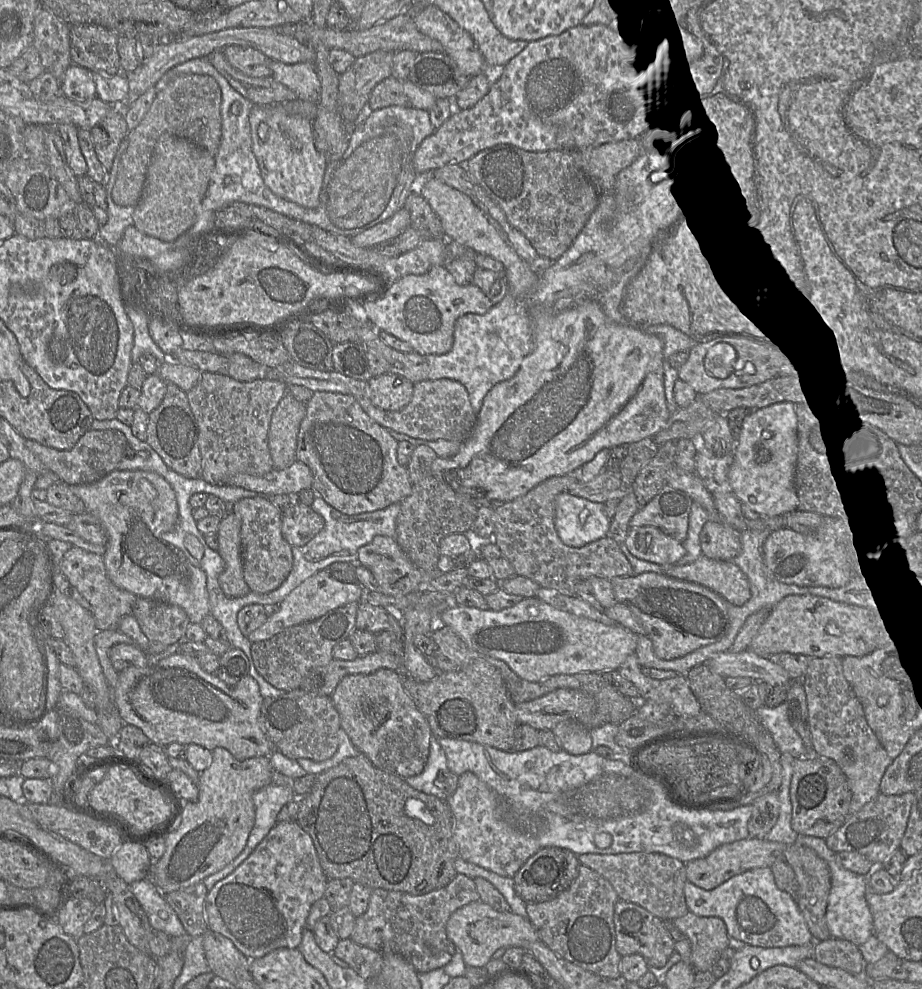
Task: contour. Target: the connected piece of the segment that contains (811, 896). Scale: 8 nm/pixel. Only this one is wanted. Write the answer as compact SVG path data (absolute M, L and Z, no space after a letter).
M791 844L786 848L783 858L793 868L798 881L797 904L806 924L816 941L831 937L826 922L828 897L831 891L831 871L827 862L812 848L805 845Z

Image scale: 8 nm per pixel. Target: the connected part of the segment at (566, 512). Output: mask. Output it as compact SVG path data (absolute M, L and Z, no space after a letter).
M564 491L555 499L555 527L561 541L580 548L608 535L611 519L605 514L604 504L590 501Z

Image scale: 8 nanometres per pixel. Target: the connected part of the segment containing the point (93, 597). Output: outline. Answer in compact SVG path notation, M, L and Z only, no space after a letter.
M72 546L56 566L90 604L90 611L94 616L98 632L117 629L121 618L132 614L133 605L138 597L112 583L106 573L103 555Z

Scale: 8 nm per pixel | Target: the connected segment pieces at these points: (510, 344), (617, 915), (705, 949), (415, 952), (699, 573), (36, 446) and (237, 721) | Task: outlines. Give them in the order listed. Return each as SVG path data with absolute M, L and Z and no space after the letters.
M477 268L474 284L492 301L493 307L485 314L469 313L460 317L455 323L454 344L451 351L435 355L426 355L430 365L427 380L452 379L462 383L468 390L475 413L479 413L488 392L501 381L511 378L520 368L522 361L534 349L534 331L527 301L510 294L506 271L494 271Z
M618 900L614 907L616 950L622 956L642 956L649 967L664 967L675 950L675 941L670 937L663 921L638 904Z
M688 911L687 914L672 920L672 922L691 944L690 963L696 972L709 971L720 958L722 951L733 941L728 935L725 923L718 917L702 917Z
M458 873L448 885L421 895L382 888L373 889L368 908L356 918L350 939L382 955L398 954L418 973L443 968L457 951L446 934L448 919L457 909L479 900L474 880Z
M703 554L689 564L664 567L664 574L702 585L733 605L743 605L751 596L749 581L732 561L715 560Z
M89 430L70 450L59 450L32 439L26 439L25 444L39 457L43 466L56 473L61 481L69 485L80 485L96 482L117 469L124 457L127 440L118 430Z
M179 652L146 667L130 666L118 673L118 682L112 690L113 700L123 724L138 727L150 743L167 747L171 743L200 745L210 751L216 747L227 749L237 760L269 756L274 747L261 725L262 697L256 680L247 675L235 685L227 685L214 673L205 672L196 660Z

